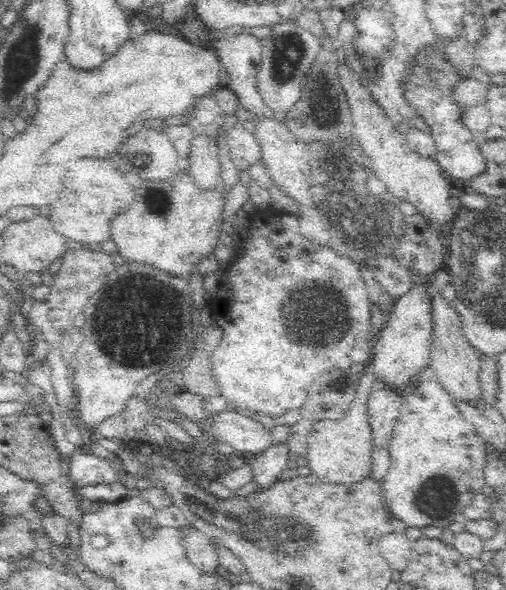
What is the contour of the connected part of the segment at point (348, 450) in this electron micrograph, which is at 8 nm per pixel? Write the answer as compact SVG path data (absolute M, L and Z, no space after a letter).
M370 363L365 364L365 373L368 376L361 376L361 387L357 391L346 417L341 420L322 420L314 424L304 426L307 433L307 454L305 456L308 461L307 466L311 468L311 474L316 475L322 482L330 484L356 484L364 478L370 477L374 464L374 457L372 456L372 432L369 424L369 417L367 413L367 398L369 389L375 379L375 376L370 376L373 369Z

